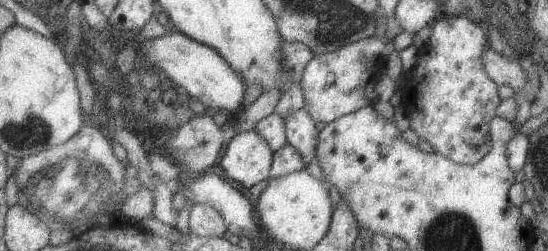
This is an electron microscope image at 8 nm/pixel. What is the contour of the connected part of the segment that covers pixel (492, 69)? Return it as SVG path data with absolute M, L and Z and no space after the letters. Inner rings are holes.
M487 48L482 54L482 64L489 77L498 85L508 85L515 92L521 91L527 75L517 58L500 55L499 52Z

